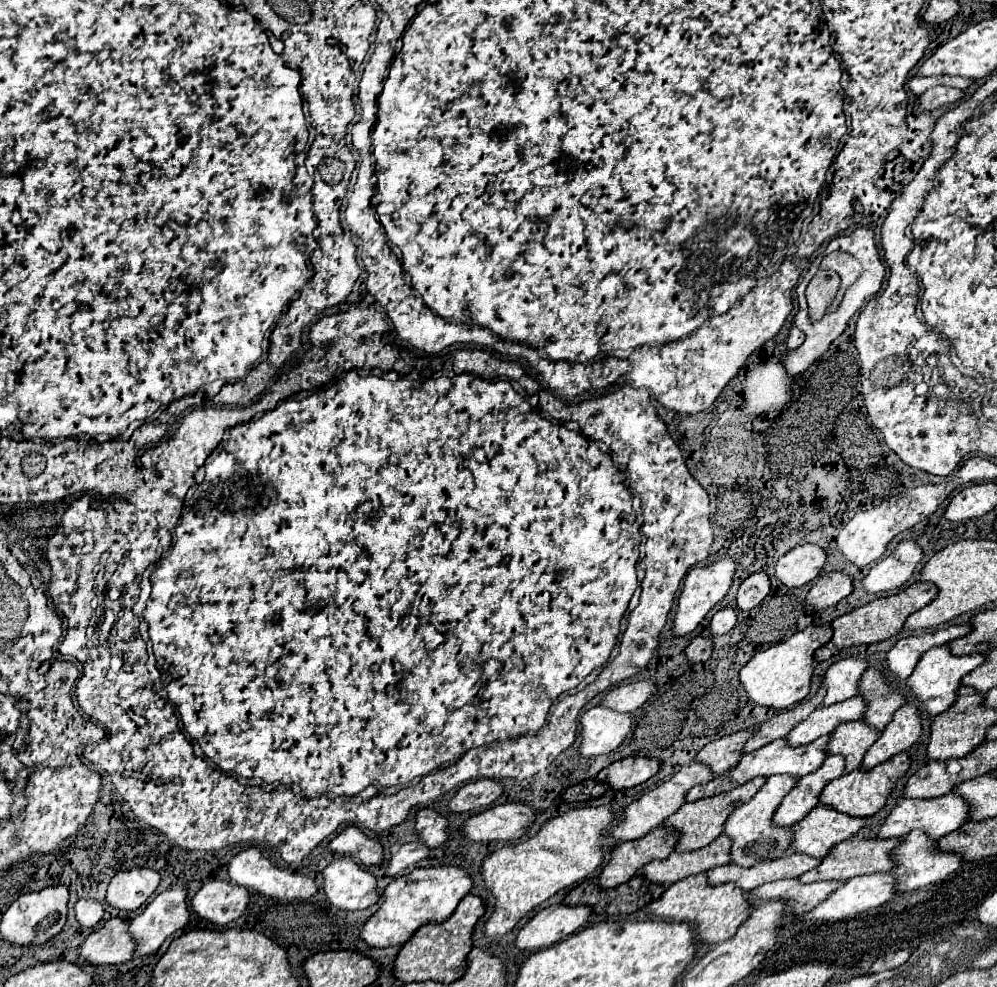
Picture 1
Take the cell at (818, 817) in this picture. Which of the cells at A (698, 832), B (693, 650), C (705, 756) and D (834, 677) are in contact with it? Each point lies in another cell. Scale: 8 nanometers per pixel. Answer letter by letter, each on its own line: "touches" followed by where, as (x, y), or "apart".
A: apart
B: apart
C: apart
D: apart

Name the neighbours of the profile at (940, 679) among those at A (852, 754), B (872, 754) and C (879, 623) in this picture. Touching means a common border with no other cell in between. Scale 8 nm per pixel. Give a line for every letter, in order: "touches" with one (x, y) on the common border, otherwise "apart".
A: apart
B: touches (917, 706)
C: apart

